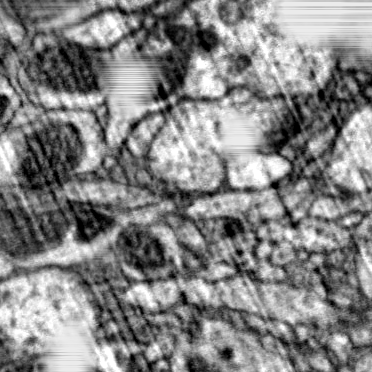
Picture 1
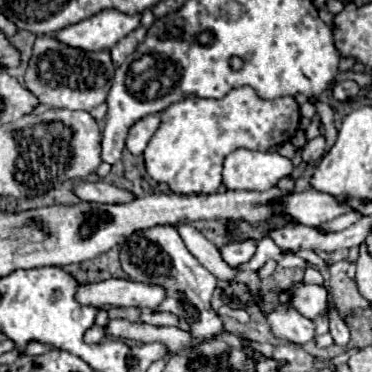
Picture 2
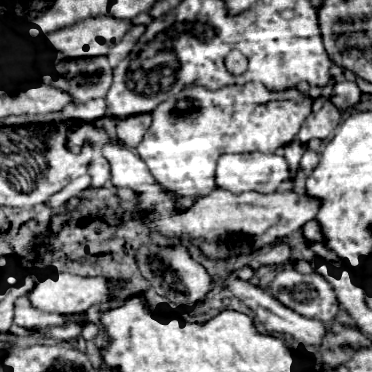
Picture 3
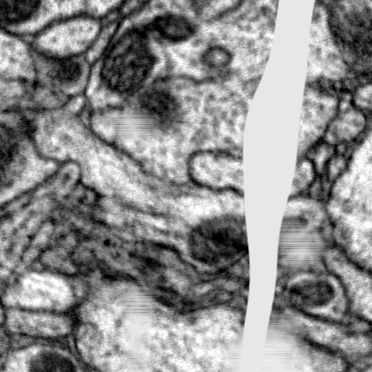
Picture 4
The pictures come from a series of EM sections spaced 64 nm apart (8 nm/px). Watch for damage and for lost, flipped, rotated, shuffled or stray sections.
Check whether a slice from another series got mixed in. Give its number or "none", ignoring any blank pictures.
none

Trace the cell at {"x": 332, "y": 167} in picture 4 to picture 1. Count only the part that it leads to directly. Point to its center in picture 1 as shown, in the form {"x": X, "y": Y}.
{"x": 319, "y": 142}

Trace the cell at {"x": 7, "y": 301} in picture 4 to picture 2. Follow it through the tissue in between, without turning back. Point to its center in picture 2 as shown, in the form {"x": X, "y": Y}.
{"x": 114, "y": 292}

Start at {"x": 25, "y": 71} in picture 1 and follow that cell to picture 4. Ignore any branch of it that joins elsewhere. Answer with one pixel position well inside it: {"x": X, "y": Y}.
{"x": 72, "y": 76}

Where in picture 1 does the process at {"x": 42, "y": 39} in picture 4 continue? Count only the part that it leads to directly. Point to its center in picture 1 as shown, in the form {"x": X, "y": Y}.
{"x": 107, "y": 29}

